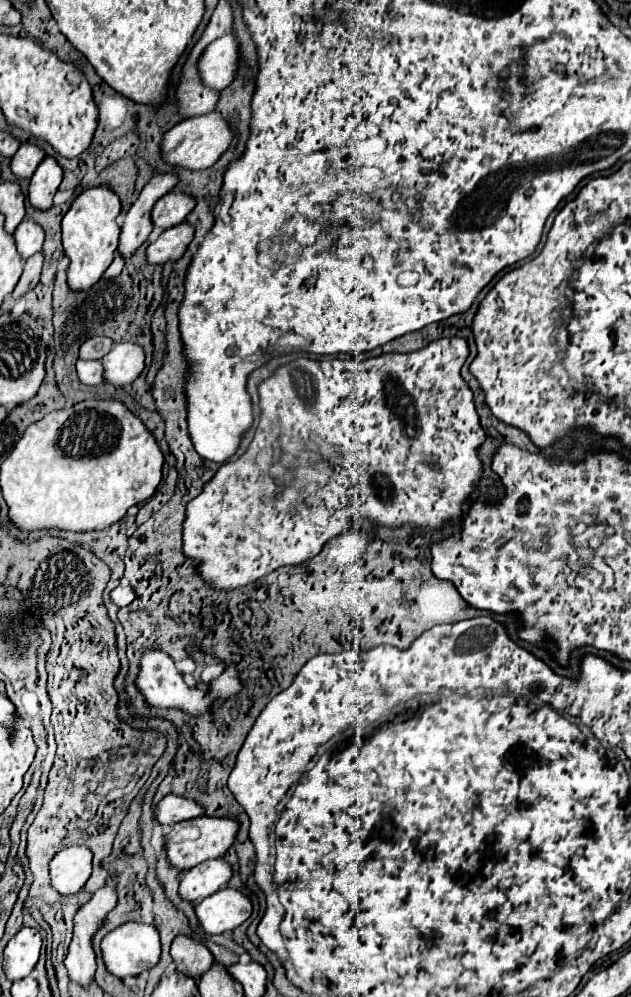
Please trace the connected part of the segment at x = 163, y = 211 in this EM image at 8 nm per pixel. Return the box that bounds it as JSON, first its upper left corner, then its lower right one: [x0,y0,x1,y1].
[153,191,195,229]

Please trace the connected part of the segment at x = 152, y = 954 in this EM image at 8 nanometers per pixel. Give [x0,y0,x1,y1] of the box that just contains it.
[101,923,161,979]

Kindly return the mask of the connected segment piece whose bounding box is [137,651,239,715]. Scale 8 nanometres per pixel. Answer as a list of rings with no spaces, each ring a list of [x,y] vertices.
[[[145,651],[143,659],[141,659],[141,671],[139,671],[139,677],[137,677],[137,687],[141,689],[145,699],[149,703],[153,703],[153,705],[179,707],[179,709],[183,709],[187,713],[203,715],[203,713],[209,711],[213,701],[227,699],[227,697],[231,697],[231,693],[239,691],[239,679],[233,677],[233,675],[237,675],[235,667],[227,667],[223,671],[223,675],[219,675],[215,681],[211,681],[211,685],[205,691],[199,691],[199,689],[189,687],[183,681],[183,675],[177,671],[177,667],[175,667],[175,663],[173,663],[173,659],[169,655],[165,655],[163,651]]]

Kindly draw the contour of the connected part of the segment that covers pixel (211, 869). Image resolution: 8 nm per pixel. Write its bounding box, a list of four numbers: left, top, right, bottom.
[179,857,233,905]

